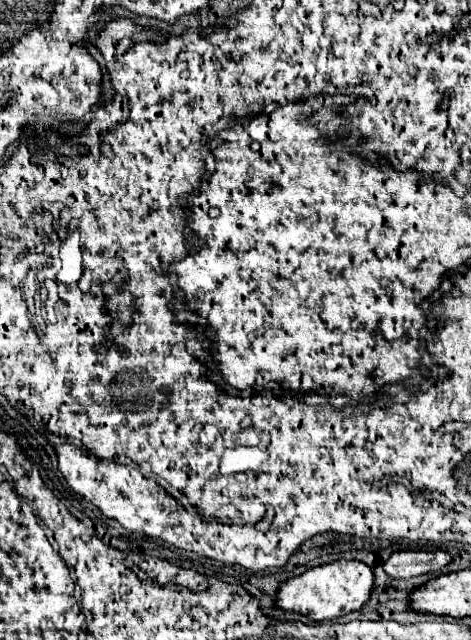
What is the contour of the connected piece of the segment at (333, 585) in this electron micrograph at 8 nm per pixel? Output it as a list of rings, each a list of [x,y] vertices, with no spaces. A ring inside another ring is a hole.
[[[337,560],[331,564],[311,568],[305,574],[283,582],[277,590],[275,606],[281,610],[305,614],[311,620],[321,622],[359,610],[369,600],[371,590],[373,590],[373,572],[369,566],[357,560]]]

